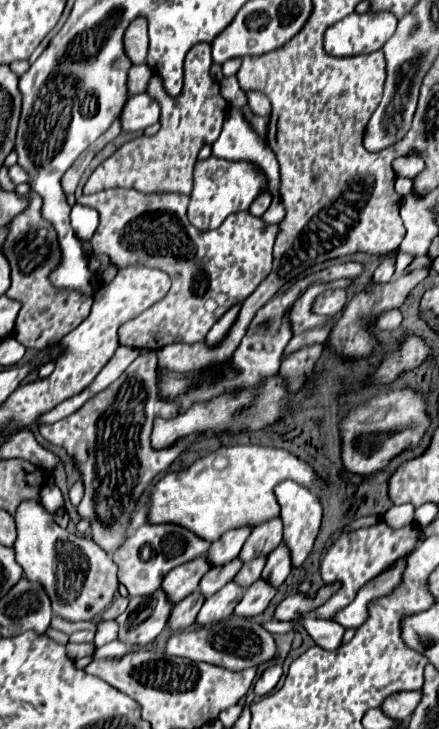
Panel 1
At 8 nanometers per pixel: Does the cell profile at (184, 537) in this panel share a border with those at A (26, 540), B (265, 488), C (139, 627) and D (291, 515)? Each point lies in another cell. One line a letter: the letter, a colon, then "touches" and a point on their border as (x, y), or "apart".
A: touches (117, 568)
B: touches (181, 527)
C: touches (145, 595)
D: apart

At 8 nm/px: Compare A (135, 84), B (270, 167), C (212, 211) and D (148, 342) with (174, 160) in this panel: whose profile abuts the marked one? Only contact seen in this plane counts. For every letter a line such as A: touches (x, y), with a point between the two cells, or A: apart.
A: touches (148, 82)
B: touches (222, 125)
C: touches (193, 178)
D: touches (137, 191)

